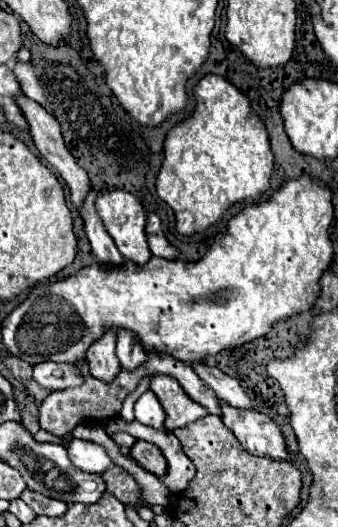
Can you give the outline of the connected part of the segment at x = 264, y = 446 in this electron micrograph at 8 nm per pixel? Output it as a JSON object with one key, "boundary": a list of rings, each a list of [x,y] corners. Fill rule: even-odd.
{"boundary":[[[221,402],[221,414],[225,426],[237,436],[247,452],[265,458],[289,460],[285,438],[279,426],[267,414],[233,408],[227,402]]]}

